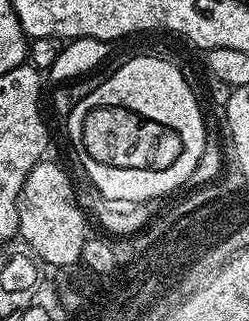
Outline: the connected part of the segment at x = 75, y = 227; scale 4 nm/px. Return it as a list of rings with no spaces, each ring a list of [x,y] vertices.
[[[41,159],[26,175],[26,183],[22,183],[20,202],[18,203],[19,240],[24,240],[29,250],[45,265],[66,265],[76,267],[81,264],[80,256],[84,253],[84,244],[88,241],[88,225],[84,222],[84,213],[76,202],[76,193],[72,190],[72,181],[68,173],[60,165],[49,159]]]

